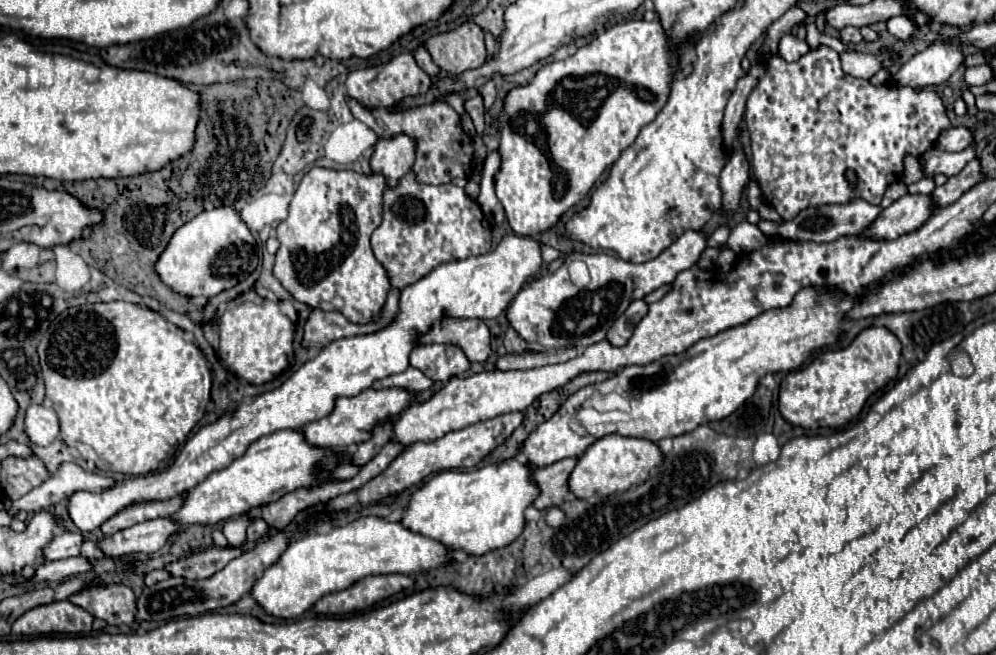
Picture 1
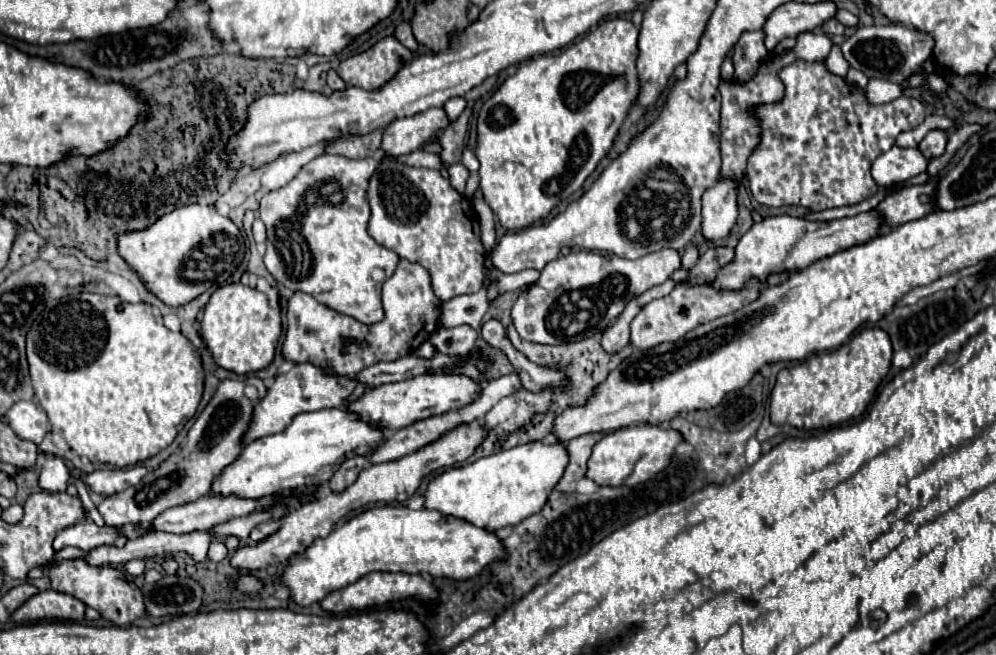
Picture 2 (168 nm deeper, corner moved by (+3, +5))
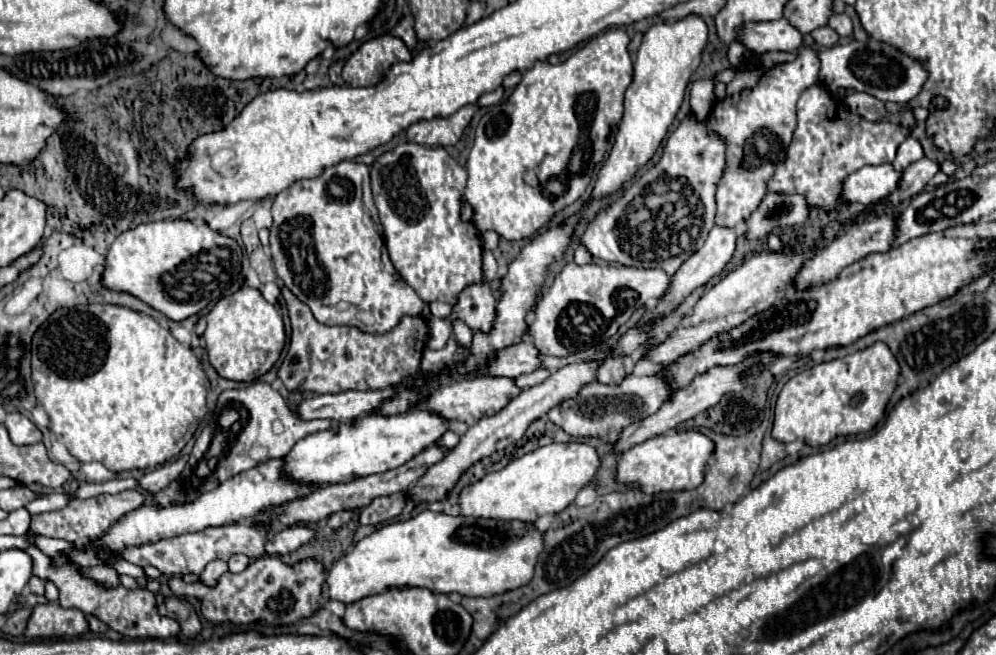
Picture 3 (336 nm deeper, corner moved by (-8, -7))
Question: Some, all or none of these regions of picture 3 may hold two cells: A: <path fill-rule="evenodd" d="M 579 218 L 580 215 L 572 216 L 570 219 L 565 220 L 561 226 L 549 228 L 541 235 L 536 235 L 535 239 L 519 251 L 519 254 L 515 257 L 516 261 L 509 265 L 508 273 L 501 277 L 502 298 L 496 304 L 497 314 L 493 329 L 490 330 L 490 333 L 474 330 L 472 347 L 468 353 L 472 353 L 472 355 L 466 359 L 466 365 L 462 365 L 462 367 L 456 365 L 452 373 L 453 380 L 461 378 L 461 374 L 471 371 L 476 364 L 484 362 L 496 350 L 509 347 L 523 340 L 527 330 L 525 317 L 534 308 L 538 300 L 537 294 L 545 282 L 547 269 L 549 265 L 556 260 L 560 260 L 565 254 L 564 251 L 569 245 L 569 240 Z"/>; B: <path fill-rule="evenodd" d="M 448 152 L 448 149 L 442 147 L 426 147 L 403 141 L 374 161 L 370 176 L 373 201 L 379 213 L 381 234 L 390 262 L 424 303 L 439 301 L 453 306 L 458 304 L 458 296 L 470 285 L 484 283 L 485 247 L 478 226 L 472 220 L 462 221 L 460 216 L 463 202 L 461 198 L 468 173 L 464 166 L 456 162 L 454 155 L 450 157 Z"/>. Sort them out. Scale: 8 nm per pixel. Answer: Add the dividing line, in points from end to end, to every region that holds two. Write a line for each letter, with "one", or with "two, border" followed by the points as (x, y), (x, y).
A: one
B: one

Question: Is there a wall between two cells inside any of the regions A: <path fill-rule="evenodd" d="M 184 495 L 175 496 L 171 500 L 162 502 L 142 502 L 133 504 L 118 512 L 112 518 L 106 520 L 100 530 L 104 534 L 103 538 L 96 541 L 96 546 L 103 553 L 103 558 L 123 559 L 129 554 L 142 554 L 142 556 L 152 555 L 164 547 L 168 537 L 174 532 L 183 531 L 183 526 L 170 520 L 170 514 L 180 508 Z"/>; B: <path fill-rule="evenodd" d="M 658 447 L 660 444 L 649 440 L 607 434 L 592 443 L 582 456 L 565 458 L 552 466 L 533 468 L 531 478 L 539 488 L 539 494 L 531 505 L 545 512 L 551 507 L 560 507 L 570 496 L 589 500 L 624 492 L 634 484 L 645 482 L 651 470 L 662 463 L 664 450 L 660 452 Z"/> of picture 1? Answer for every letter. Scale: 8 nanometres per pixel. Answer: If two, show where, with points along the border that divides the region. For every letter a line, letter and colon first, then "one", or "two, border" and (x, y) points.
A: two, border (168, 517), (157, 517), (141, 521), (104, 535)
B: two, border (577, 458), (567, 478), (567, 487), (571, 495)

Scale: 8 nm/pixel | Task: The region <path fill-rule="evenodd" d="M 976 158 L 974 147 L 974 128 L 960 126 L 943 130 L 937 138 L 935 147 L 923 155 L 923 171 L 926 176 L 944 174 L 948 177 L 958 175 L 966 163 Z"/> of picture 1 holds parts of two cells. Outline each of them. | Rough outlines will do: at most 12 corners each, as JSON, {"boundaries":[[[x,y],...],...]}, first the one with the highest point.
{"boundaries":[[[974,128],[943,130],[935,148],[958,153],[974,144]],[[974,144],[958,153],[932,147],[923,155],[926,176],[958,175],[976,158]]]}

